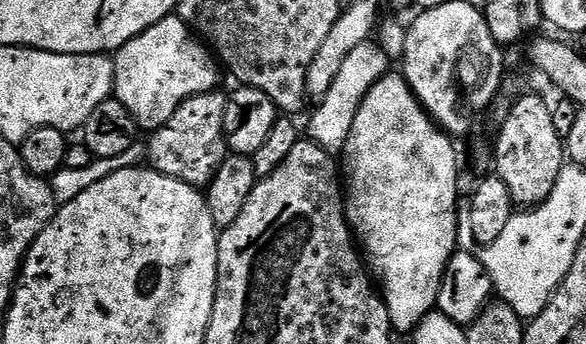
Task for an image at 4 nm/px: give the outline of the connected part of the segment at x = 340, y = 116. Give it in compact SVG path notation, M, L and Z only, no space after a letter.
M372 39L364 40L355 50L351 50L343 58L343 66L339 74L335 74L335 82L331 82L331 90L322 100L316 101L313 117L309 120L308 139L318 144L328 156L340 157L347 146L347 138L351 134L351 125L355 122L355 114L359 112L359 106L363 104L363 98L367 98L367 90L375 86L384 76L390 75L391 61L383 52L380 45Z

